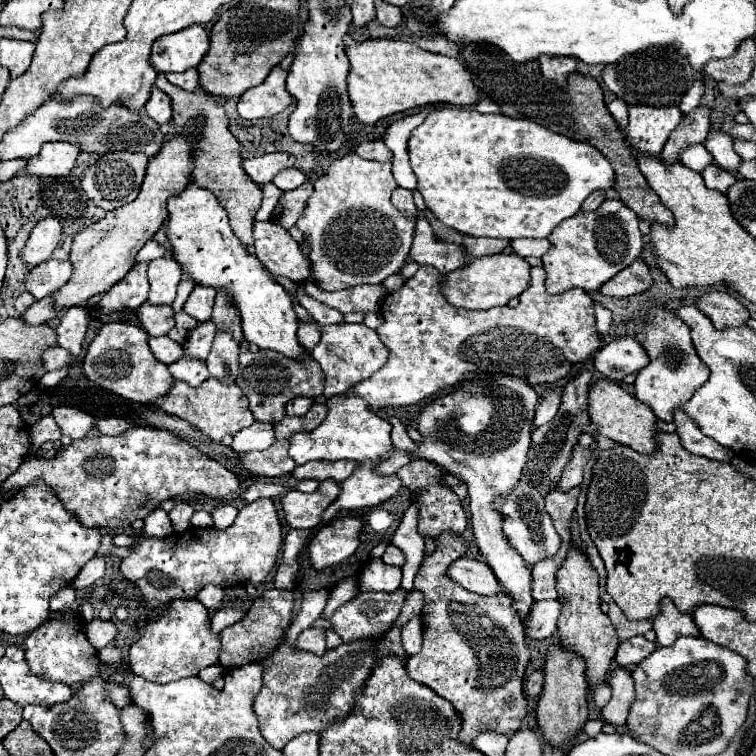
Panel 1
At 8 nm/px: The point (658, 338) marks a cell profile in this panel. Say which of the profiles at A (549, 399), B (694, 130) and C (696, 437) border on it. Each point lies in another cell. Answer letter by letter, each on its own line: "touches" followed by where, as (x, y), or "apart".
A: apart
B: apart
C: touches (672, 413)

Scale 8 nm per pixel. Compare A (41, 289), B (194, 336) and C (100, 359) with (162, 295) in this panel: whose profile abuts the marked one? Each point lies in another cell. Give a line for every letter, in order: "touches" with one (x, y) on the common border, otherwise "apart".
A: apart
B: apart
C: apart

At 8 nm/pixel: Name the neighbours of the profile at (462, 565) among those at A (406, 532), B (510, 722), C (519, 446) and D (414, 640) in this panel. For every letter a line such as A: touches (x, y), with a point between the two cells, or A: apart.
A: apart
B: touches (463, 586)
C: touches (494, 574)
D: apart

